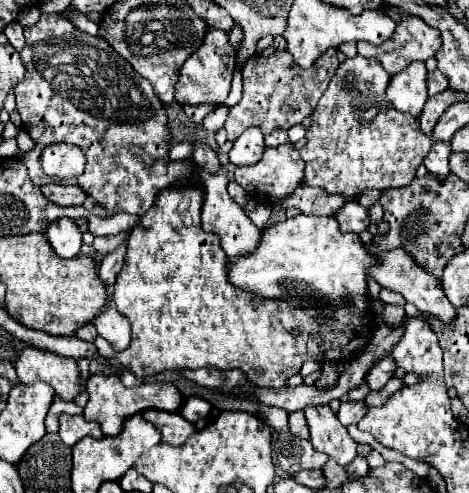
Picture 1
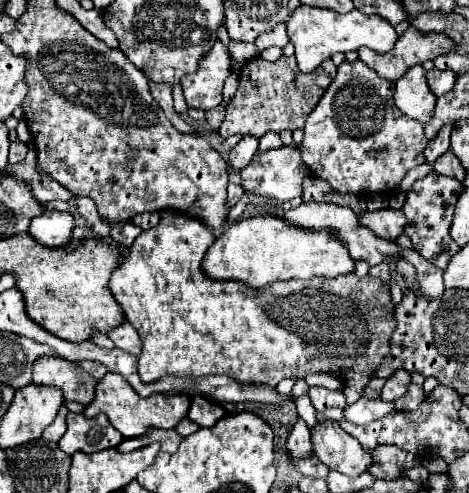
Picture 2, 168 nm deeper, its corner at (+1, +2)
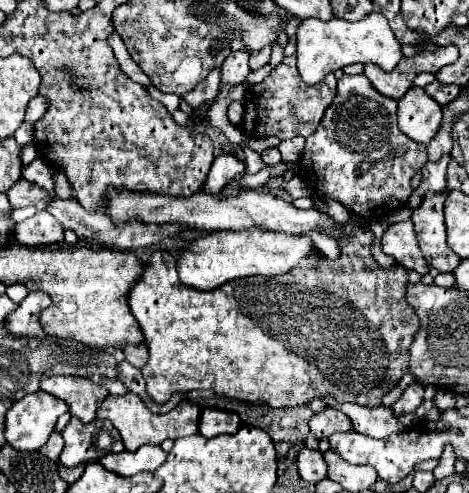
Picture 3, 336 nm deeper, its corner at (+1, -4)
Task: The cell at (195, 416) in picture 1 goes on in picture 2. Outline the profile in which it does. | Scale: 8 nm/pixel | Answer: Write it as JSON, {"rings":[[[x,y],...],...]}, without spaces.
{"rings":[[[196,394],[196,396],[192,398],[192,406],[190,406],[188,418],[190,418],[192,422],[196,422],[198,426],[210,428],[210,426],[214,426],[214,424],[216,424],[220,418],[224,418],[224,416],[226,416],[226,410],[224,410],[218,402],[208,400],[208,398],[200,396],[200,394]]]}

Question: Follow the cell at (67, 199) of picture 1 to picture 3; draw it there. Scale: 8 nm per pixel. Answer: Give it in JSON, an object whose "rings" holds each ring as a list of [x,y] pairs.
{"rings":[[[18,180],[14,186],[10,186],[10,206],[12,208],[24,208],[24,206],[34,206],[36,210],[46,210],[52,202],[52,194],[40,188],[38,184],[32,184],[28,180]]]}

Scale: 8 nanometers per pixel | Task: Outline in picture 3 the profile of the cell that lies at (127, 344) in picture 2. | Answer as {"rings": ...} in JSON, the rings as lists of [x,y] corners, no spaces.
{"rings":[[[126,344],[122,348],[122,352],[124,352],[126,360],[130,364],[134,364],[136,368],[142,368],[146,364],[146,360],[148,360],[148,348],[146,348],[146,344]]]}

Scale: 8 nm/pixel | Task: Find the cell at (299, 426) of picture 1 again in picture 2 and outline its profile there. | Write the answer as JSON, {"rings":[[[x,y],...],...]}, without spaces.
{"rings":[[[298,420],[296,426],[292,428],[286,448],[294,458],[310,458],[314,454],[312,442],[310,442],[310,430],[306,428],[306,424],[302,420]]]}

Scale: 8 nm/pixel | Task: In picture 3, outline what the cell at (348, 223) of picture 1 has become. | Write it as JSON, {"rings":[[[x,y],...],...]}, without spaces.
{"rings":[[[410,220],[388,226],[388,230],[382,236],[382,252],[394,256],[398,260],[398,264],[404,268],[412,268],[420,274],[428,272],[428,264],[418,248],[418,242],[414,236],[414,226]]]}

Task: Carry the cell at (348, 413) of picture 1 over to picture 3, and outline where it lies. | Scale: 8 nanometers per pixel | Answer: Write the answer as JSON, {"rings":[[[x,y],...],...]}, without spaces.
{"rings":[[[330,394],[324,396],[324,402],[334,408],[340,408],[352,420],[354,430],[360,434],[366,434],[370,438],[386,438],[394,432],[404,430],[404,426],[400,424],[400,420],[394,416],[392,408],[388,408],[388,406],[368,408],[368,406],[360,406],[354,402],[338,404]]]}

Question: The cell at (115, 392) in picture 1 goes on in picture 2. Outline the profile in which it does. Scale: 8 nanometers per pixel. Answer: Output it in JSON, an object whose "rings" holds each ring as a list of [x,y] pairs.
{"rings":[[[106,374],[104,380],[98,382],[96,386],[96,400],[86,406],[84,414],[86,416],[96,416],[104,412],[110,420],[110,424],[124,436],[124,438],[136,438],[146,434],[152,428],[162,428],[162,430],[172,430],[176,424],[186,418],[186,410],[190,408],[190,396],[186,394],[154,394],[150,398],[140,398],[134,388],[118,374]]]}

